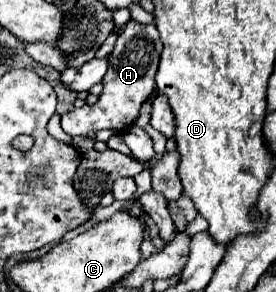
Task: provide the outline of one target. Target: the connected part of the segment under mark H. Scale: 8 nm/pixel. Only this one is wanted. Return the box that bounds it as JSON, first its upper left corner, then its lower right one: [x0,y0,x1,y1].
[62,19,162,135]

